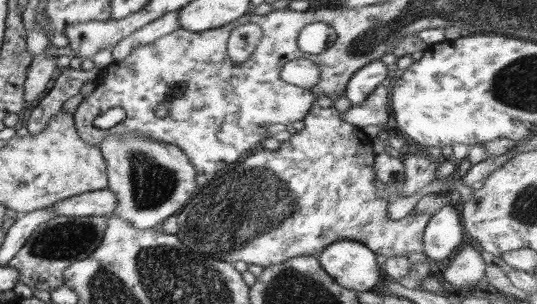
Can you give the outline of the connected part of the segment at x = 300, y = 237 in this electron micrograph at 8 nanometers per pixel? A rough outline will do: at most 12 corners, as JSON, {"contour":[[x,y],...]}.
{"contour":[[317,96],[177,215],[190,251],[262,268],[339,239],[424,253],[372,138]]}

